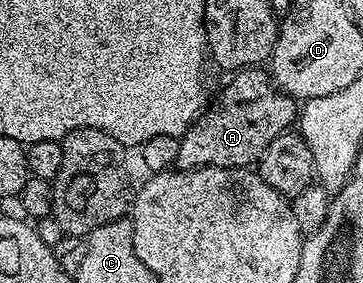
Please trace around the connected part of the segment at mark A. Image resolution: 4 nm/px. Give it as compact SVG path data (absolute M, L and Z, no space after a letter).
M264 67L240 68L228 79L217 101L214 104L212 101L180 137L175 163L178 169L247 168L256 165L267 146L271 146L279 134L294 127L299 116L298 101L280 91Z

